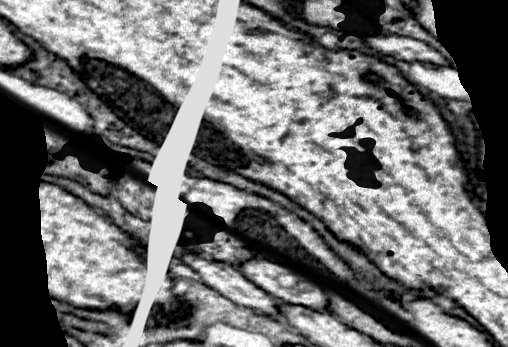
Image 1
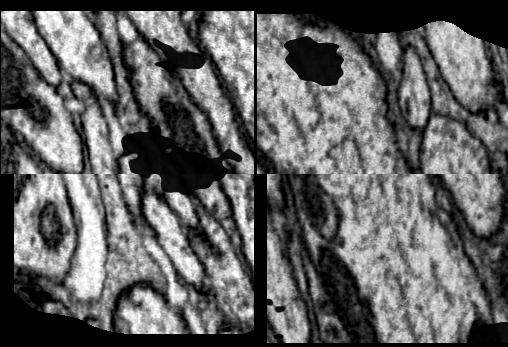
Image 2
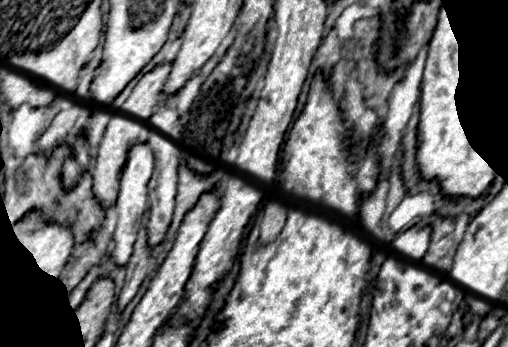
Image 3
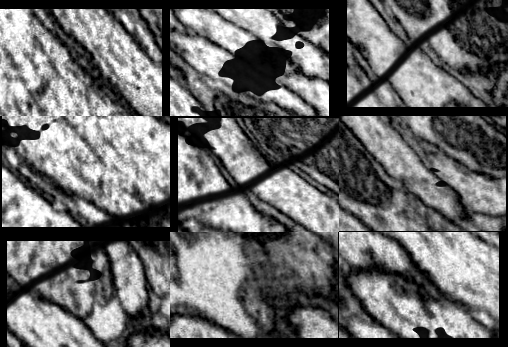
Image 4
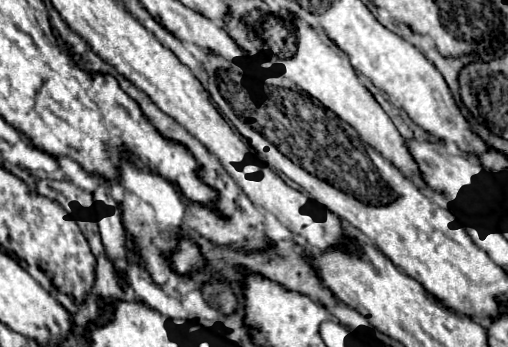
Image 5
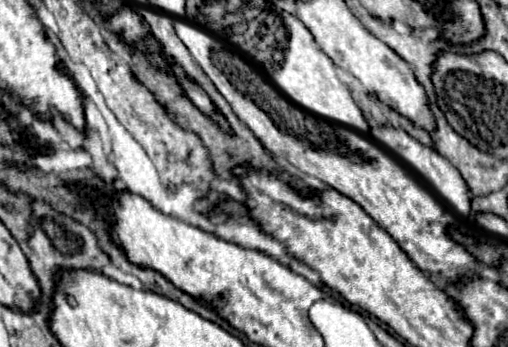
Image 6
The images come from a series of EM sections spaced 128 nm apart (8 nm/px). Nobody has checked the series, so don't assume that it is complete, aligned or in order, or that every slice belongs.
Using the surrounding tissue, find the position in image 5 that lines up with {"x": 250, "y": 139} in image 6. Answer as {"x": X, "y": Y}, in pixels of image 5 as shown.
{"x": 241, "y": 144}

